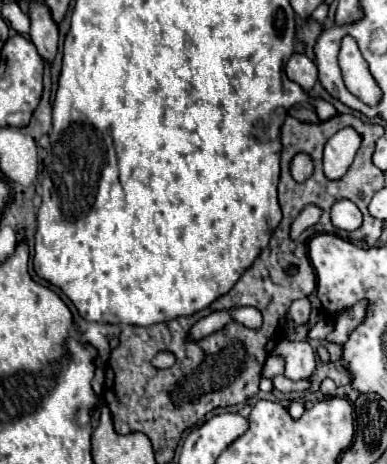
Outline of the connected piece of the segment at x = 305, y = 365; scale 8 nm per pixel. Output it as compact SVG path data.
M282 340L272 354L284 358L286 362L284 376L290 380L304 380L312 376L316 370L316 354L308 344L308 340L302 340L302 342Z

